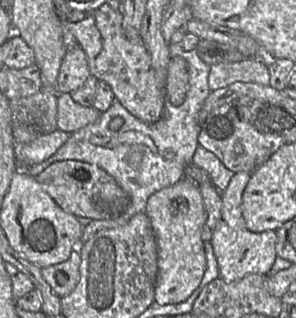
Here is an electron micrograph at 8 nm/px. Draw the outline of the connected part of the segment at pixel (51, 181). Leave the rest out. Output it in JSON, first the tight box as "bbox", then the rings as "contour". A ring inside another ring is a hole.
{"bbox":[36,162,130,220],"contour":[[[56,162],[41,172],[36,180],[62,210],[77,218],[113,220],[123,215],[130,203],[129,195],[109,173],[87,162]]]}

